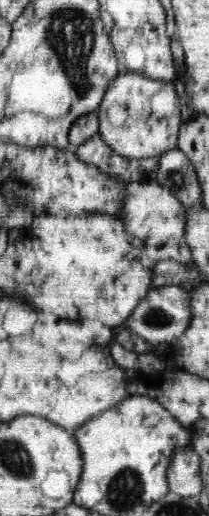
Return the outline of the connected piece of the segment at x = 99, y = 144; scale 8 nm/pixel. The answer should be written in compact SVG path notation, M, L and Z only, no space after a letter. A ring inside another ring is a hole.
M99 133L74 149L80 162L86 163L86 166L96 167L102 174L118 178L126 184L149 184L160 169L160 163L154 158L138 160L114 154Z

